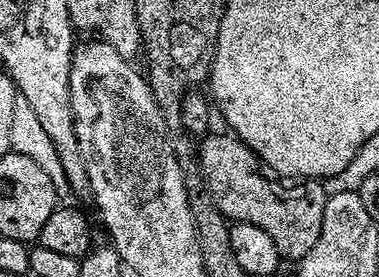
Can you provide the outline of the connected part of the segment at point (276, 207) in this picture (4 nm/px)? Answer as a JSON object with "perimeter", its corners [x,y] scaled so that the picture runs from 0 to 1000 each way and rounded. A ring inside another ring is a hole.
{"perimeter":[[[549,480],[522,505],[525,581],[541,625],[541,653],[551,668],[551,697],[562,697],[562,726],[573,726],[573,755],[609,805],[654,805],[699,827],[710,856],[720,856],[739,924],[749,939],[786,942],[836,884],[836,856],[847,856],[847,783],[858,783],[863,700],[850,657],[839,646],[781,653],[728,625],[699,599],[689,567],[668,538],[657,538],[615,480],[567,487]]]}

